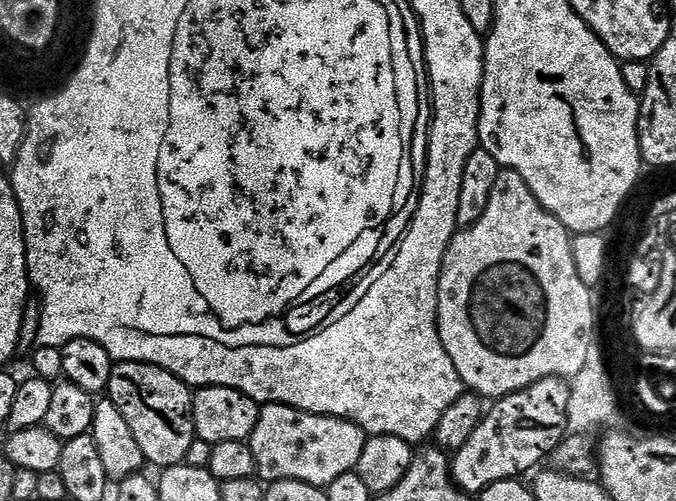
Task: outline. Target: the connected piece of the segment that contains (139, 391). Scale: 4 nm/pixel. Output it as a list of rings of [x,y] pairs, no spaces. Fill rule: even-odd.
[[[125,360],[113,363],[106,391],[107,399],[112,400],[114,406],[118,406],[122,418],[126,418],[126,426],[134,430],[134,439],[138,441],[138,446],[142,446],[145,461],[149,465],[157,464],[157,469],[160,470],[172,468],[175,464],[183,464],[186,450],[190,450],[190,446],[197,439],[192,417],[192,394],[193,389],[174,374],[153,364],[126,362]]]

